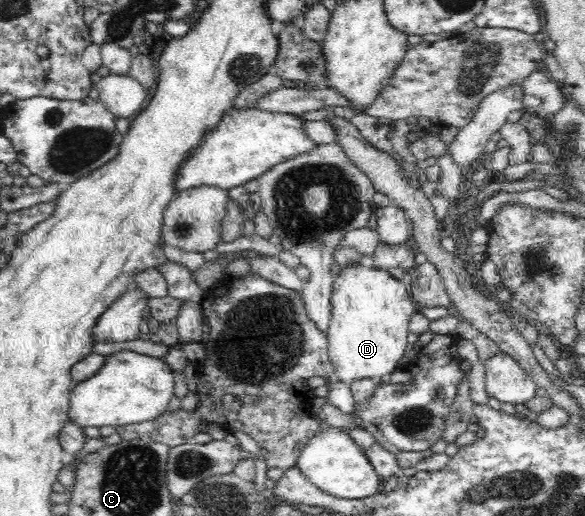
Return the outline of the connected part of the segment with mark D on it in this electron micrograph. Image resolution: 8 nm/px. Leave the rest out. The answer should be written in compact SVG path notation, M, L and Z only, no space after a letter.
M353 263L346 267L341 266L341 273L334 278L331 305L332 318L326 334L329 356L335 370L333 379L349 387L352 382L362 380L389 384L391 375L399 369L399 360L407 349L410 317L418 311L418 305L411 299L407 287L383 269Z

